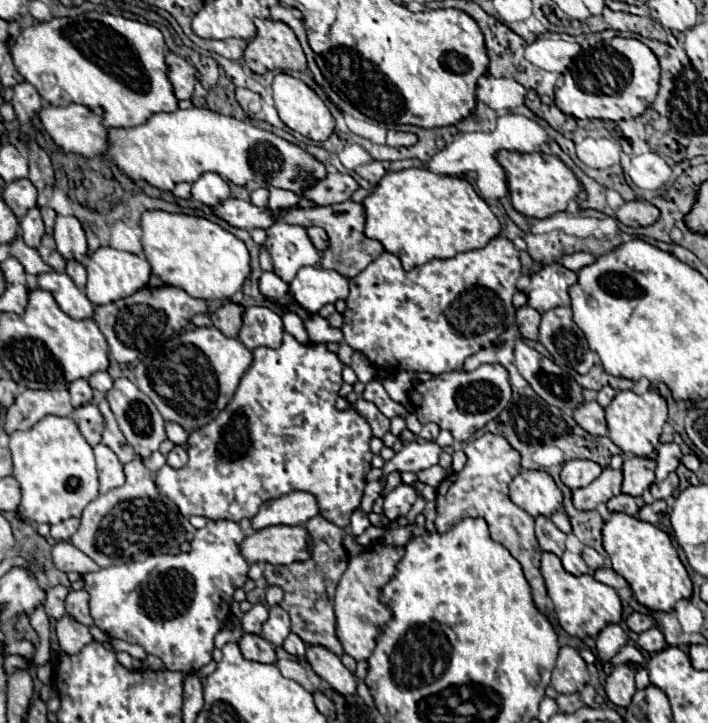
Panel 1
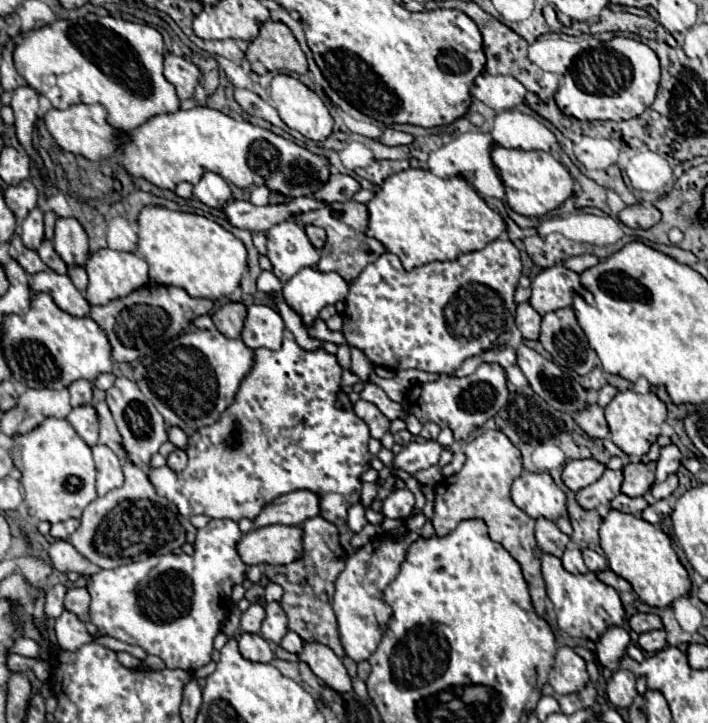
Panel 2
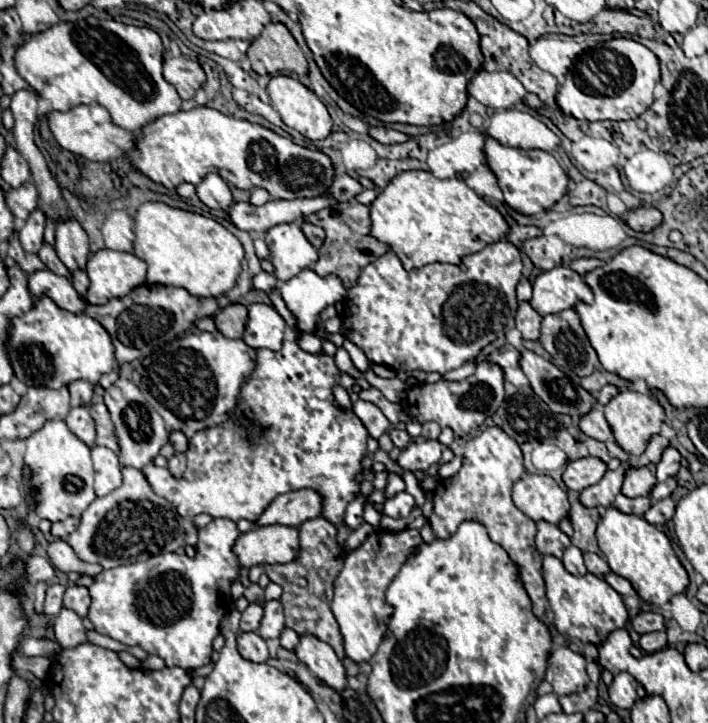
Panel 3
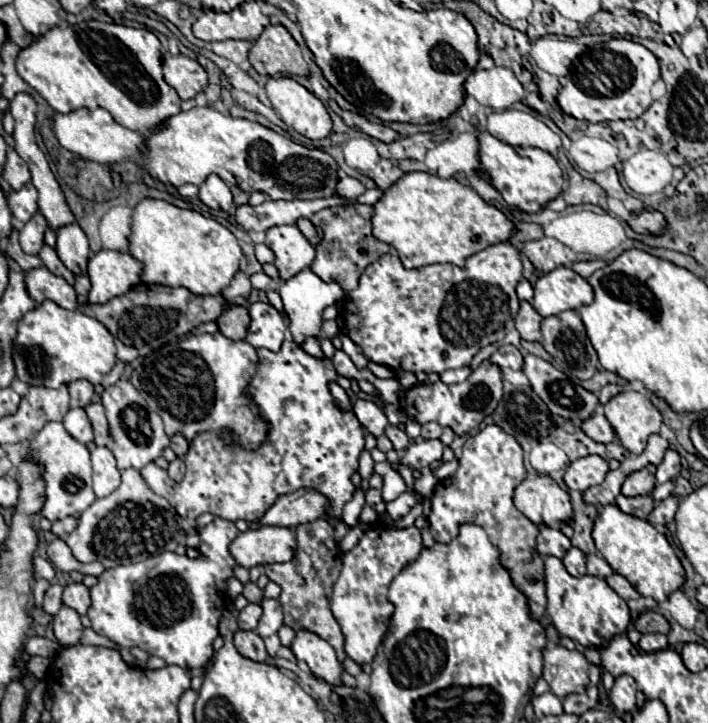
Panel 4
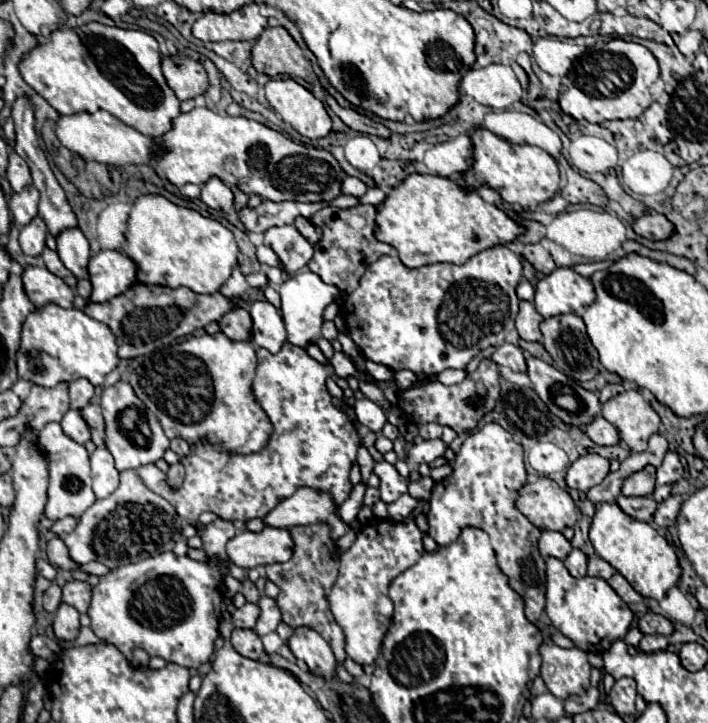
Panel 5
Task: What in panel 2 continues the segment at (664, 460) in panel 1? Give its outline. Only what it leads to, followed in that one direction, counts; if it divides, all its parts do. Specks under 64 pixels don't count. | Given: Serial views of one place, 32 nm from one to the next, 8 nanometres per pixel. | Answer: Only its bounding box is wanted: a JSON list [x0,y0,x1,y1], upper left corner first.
[656,444,680,482]

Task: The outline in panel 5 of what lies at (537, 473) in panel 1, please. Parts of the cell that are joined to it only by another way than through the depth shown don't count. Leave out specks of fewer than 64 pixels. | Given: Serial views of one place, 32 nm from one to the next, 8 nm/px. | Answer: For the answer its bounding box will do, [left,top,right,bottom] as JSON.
[516,476,576,532]

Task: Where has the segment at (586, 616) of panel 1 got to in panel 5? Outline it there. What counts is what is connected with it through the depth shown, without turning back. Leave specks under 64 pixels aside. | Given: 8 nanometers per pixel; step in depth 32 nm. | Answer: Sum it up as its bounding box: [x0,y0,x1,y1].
[546,558,634,652]

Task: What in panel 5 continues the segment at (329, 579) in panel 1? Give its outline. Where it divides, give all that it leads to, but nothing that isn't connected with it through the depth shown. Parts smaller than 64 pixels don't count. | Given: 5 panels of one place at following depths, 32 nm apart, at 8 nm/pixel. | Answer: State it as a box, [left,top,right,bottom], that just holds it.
[266,524,346,664]

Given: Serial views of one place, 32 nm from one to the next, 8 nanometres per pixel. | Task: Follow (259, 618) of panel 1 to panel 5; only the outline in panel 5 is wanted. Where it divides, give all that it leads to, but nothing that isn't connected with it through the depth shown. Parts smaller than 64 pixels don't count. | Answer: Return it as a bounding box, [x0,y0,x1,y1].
[232,602,260,630]

